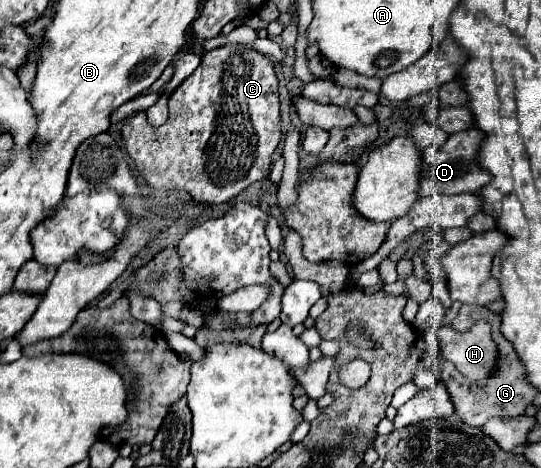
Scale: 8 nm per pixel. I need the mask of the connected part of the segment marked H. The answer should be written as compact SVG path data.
M477 321L467 333L457 333L451 327L437 331L439 349L455 369L469 379L483 379L495 369L497 349L491 339L491 327L487 321Z

